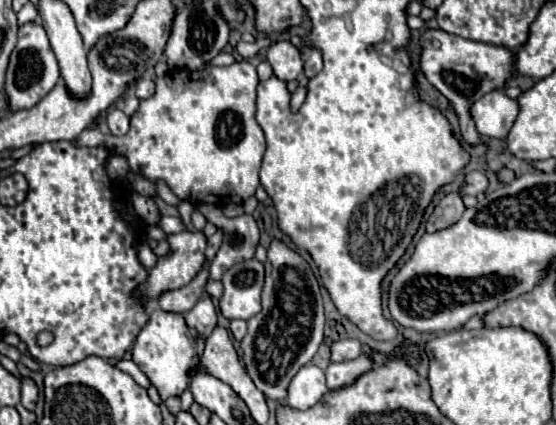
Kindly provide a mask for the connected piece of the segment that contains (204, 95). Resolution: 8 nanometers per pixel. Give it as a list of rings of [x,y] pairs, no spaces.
[[[238,60],[232,66],[208,66],[202,72],[194,74],[168,72],[156,78],[154,96],[140,102],[140,108],[130,118],[128,134],[122,138],[116,138],[112,134],[102,136],[100,130],[88,128],[76,138],[76,142],[82,142],[82,146],[98,146],[98,142],[106,142],[112,154],[114,150],[116,154],[126,154],[130,170],[144,174],[152,182],[164,180],[180,200],[188,200],[194,206],[242,204],[254,196],[260,184],[258,170],[266,150],[262,128],[256,122],[256,88],[256,68],[246,60]]]

